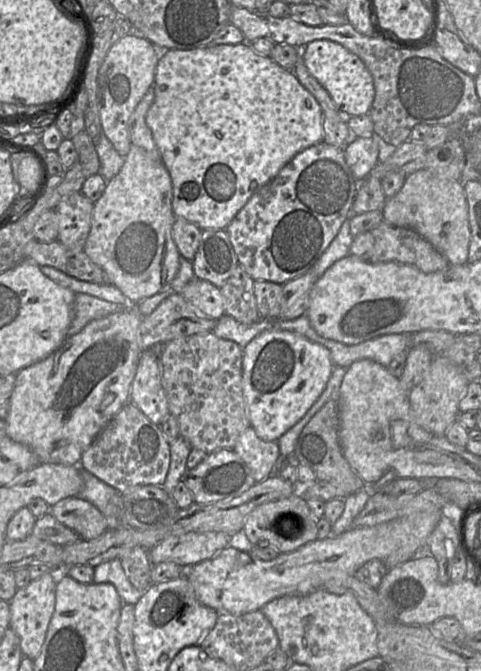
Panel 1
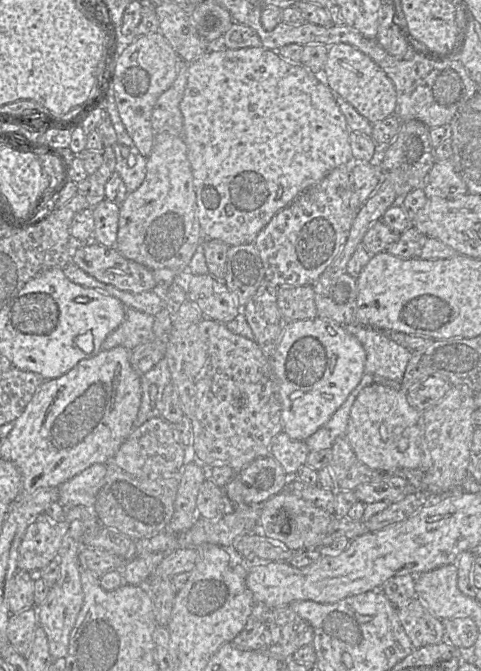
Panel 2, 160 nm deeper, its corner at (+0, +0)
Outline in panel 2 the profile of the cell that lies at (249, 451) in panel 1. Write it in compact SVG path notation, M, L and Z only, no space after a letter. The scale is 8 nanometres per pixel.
M285 432L276 435L271 443L270 455L284 468L289 476L305 465L311 450L304 441L292 439Z

